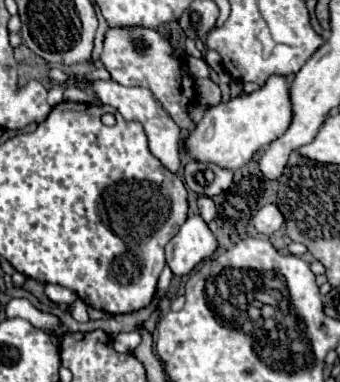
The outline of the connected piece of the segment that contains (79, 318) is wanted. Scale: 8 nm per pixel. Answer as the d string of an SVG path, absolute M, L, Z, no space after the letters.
M78 298L72 304L68 304L68 312L76 322L88 322L88 306Z

